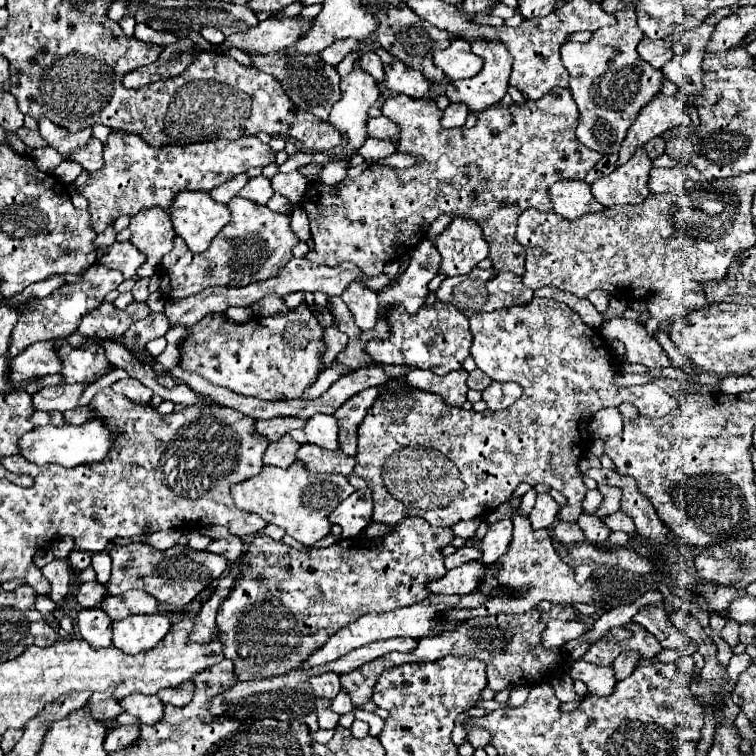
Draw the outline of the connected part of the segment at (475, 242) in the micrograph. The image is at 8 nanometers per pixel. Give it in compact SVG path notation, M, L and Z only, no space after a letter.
M454 218L434 240L434 246L442 256L440 274L444 276L470 274L470 270L488 256L488 242L480 226L464 218Z

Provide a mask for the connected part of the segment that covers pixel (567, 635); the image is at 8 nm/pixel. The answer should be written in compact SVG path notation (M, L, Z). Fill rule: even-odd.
M552 620L546 630L542 632L542 646L548 650L562 650L564 644L572 638L580 638L586 634L590 628L584 622L572 620L572 622L562 622L562 620Z

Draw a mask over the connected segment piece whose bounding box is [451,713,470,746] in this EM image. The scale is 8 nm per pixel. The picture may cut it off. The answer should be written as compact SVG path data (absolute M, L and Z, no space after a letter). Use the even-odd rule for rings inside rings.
M462 713L458 716L458 718L456 718L455 727L451 736L452 741L454 742L454 744L456 744L456 746L460 746L463 742L468 740L466 731L464 730L464 728L462 728L461 724L461 722L468 717L470 716Z

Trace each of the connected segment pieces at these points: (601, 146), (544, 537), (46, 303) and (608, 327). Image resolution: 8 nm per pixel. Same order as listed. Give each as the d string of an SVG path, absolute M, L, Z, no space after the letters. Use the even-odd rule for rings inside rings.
M634 8L618 12L616 18L616 26L596 30L586 44L566 42L560 50L562 64L570 74L570 92L580 112L576 138L586 148L600 154L618 154L620 144L638 112L662 88L662 72L654 70L648 62L642 62L636 52L644 34L638 30Z
M512 514L510 520L514 526L510 550L498 560L498 564L502 566L500 576L504 576L504 584L516 588L520 592L520 596L492 598L482 608L474 608L474 610L450 610L450 612L446 612L450 622L460 622L460 620L478 618L478 616L492 616L492 614L522 614L522 612L528 612L530 608L538 606L542 600L548 600L554 604L576 604L576 602L590 604L590 602L602 600L602 596L598 594L598 586L592 582L592 578L584 586L576 584L574 570L560 560L560 556L556 554L552 540L550 540L546 530L534 532L530 528L528 516Z
M92 264L88 266L82 274L80 280L74 284L62 284L58 290L54 290L50 296L42 298L42 300L30 300L28 304L24 304L20 308L20 318L18 324L12 330L10 336L10 358L18 356L26 346L38 342L38 340L54 340L54 338L66 338L72 332L76 332L80 320L92 312L94 308L98 308L106 294L116 290L122 282L122 274L118 274L116 270L110 270L106 266L100 264Z
M612 318L602 326L602 336L612 342L620 340L626 346L624 358L628 362L644 364L652 370L674 366L674 362L666 356L662 346L654 336L646 334L644 324L636 320L624 320L624 318Z

